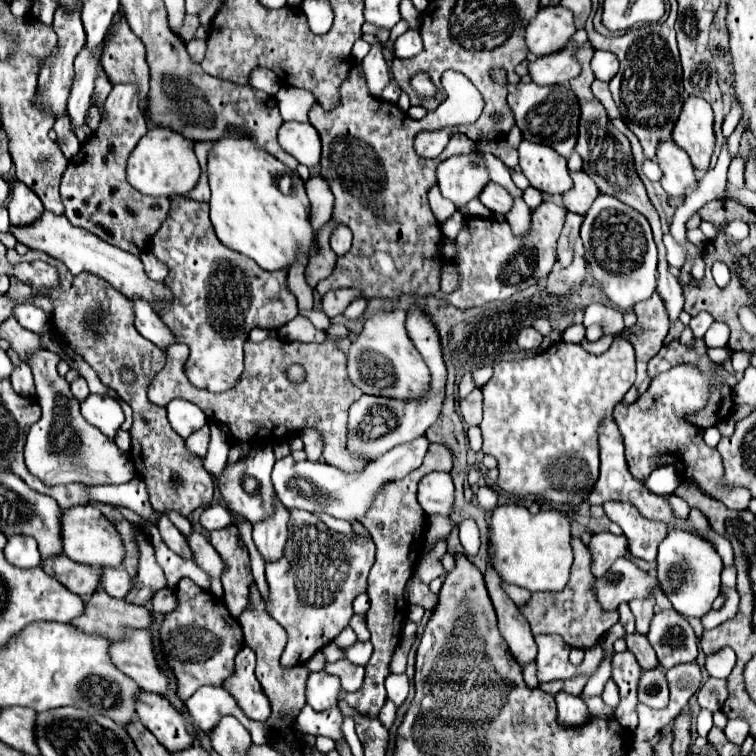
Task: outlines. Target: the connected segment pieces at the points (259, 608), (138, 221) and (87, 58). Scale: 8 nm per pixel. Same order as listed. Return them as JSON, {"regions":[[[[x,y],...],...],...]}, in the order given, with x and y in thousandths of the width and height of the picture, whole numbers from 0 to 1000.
{"regions":[[[[337,772],[332,775],[332,804],[327,804],[327,810],[319,810],[316,825],[321,831],[324,852],[340,865],[337,892],[340,892],[340,899],[345,902],[345,907],[348,907],[356,929],[358,929],[358,937],[361,937],[361,944],[353,952],[353,958],[361,968],[369,968],[374,955],[377,955],[374,947],[393,947],[398,942],[398,937],[403,934],[403,902],[406,902],[406,894],[411,889],[406,886],[406,881],[374,884],[369,878],[369,868],[377,857],[377,836],[364,820],[358,820],[358,815],[353,815],[348,791],[343,788],[343,780],[340,780]]],[[[179,111],[149,114],[139,132],[136,159],[126,172],[126,183],[110,188],[104,204],[91,212],[91,222],[83,228],[81,262],[86,270],[86,286],[97,299],[112,302],[134,317],[187,339],[187,333],[197,331],[200,312],[221,288],[224,262],[192,259],[168,241],[168,212],[197,169],[181,135]]],[[[131,58],[131,74],[123,74],[120,63],[110,63],[104,74],[99,77],[99,106],[94,114],[94,130],[91,130],[91,151],[99,161],[99,167],[112,164],[112,153],[120,138],[120,122],[126,116],[126,79],[134,79],[136,58]]]]}

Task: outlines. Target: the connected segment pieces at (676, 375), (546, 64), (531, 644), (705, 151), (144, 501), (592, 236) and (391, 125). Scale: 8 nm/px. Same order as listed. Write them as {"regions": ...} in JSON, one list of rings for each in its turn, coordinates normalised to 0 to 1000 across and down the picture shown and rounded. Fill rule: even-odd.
{"regions":[[[[896,481],[866,497],[856,519],[837,534],[819,532],[811,542],[811,553],[824,574],[829,616],[840,635],[858,632],[858,627],[872,616],[890,616],[903,638],[917,638],[938,659],[956,664],[967,675],[985,675],[993,653],[988,648],[951,648],[951,635],[956,630],[954,603],[946,593],[938,593],[930,585],[930,569],[909,556],[911,548],[935,537],[938,513],[940,500],[935,492],[917,481]]],[[[769,37],[761,42],[755,58],[742,69],[710,77],[700,85],[700,101],[713,114],[731,114],[731,111],[750,111],[755,103],[766,98],[766,82],[761,79],[761,63],[776,56],[776,42]]],[[[649,743],[644,746],[642,772],[644,772],[644,780],[647,780],[649,796],[655,802],[657,817],[660,817],[660,836],[665,839],[668,849],[673,852],[673,860],[681,868],[681,873],[689,881],[694,881],[697,876],[708,873],[710,852],[705,847],[705,839],[700,833],[700,825],[697,825],[694,815],[687,810],[687,804],[679,799],[679,794],[663,778],[665,767],[663,767],[660,757],[655,757]]],[[[914,127],[903,138],[901,153],[890,169],[890,185],[898,196],[903,196],[911,204],[922,225],[933,228],[938,222],[946,196],[943,146],[938,135]]],[[[179,630],[173,638],[160,640],[160,643],[123,643],[118,646],[120,661],[123,664],[136,664],[136,667],[157,667],[165,669],[176,677],[181,677],[189,688],[208,693],[213,685],[213,677],[205,677],[197,664],[197,651],[194,643],[184,630]]],[[[792,257],[782,278],[774,283],[769,299],[769,317],[784,368],[813,405],[819,405],[821,410],[832,410],[866,386],[869,328],[864,320],[861,299],[845,280],[829,275],[811,259]]],[[[475,85],[464,90],[464,101],[459,101],[459,106],[448,116],[448,143],[433,148],[425,143],[425,138],[414,138],[409,148],[409,161],[425,177],[427,188],[425,233],[438,246],[438,254],[443,259],[443,278],[440,291],[433,294],[419,307],[419,336],[409,344],[403,354],[406,376],[411,381],[419,378],[419,386],[425,392],[446,381],[475,381],[485,397],[496,393],[525,394],[530,389],[549,389],[549,392],[578,389],[586,352],[586,339],[581,331],[586,310],[578,288],[567,275],[565,254],[578,241],[575,225],[581,214],[607,201],[626,201],[631,193],[618,180],[602,177],[594,183],[594,190],[578,209],[565,212],[552,206],[552,201],[546,198],[546,183],[557,172],[565,172],[565,164],[560,164],[560,159],[546,159],[525,138],[491,127],[483,106],[478,103]],[[443,296],[459,296],[467,307],[467,328],[454,339],[443,339],[443,333],[435,325],[435,312]]]]}

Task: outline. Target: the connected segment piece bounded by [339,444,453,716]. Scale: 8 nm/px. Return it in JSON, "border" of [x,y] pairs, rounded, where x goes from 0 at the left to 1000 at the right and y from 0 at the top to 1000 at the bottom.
{"border":[[[567,587],[567,598],[562,603],[562,614],[557,614],[544,630],[536,635],[515,638],[509,640],[491,669],[491,677],[483,680],[478,693],[491,704],[491,712],[496,717],[496,746],[488,759],[488,791],[491,804],[485,810],[485,831],[491,836],[491,852],[493,852],[493,868],[483,881],[483,905],[472,915],[451,915],[448,923],[456,923],[462,934],[475,939],[485,947],[499,947],[504,934],[509,931],[509,897],[515,894],[515,876],[525,857],[528,841],[530,841],[530,825],[538,817],[538,796],[533,791],[533,778],[538,767],[546,759],[546,751],[554,738],[554,728],[560,720],[560,701],[562,701],[562,677],[552,664],[552,638],[573,622],[597,622],[597,595],[583,587]]]}

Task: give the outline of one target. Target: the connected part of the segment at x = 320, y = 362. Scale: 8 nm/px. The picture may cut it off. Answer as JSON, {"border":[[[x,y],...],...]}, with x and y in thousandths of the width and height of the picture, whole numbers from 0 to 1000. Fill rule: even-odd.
{"border":[[[353,447],[348,452],[327,450],[321,497],[311,513],[295,521],[263,516],[247,503],[243,483],[249,472],[250,460],[246,455],[231,454],[221,460],[221,481],[197,511],[197,529],[202,534],[218,537],[226,532],[226,526],[245,526],[261,534],[271,548],[279,545],[287,558],[303,563],[308,582],[313,582],[321,593],[321,603],[337,590],[335,582],[366,582],[366,571],[388,571],[398,569],[401,563],[411,563],[419,566],[430,579],[427,608],[433,614],[443,614],[456,624],[478,622],[485,614],[464,606],[456,595],[459,542],[472,526],[480,524],[480,519],[459,500],[459,474],[438,450],[425,455],[380,452],[372,447]],[[388,479],[398,481],[406,492],[403,505],[396,511],[377,500],[377,492]]]}

